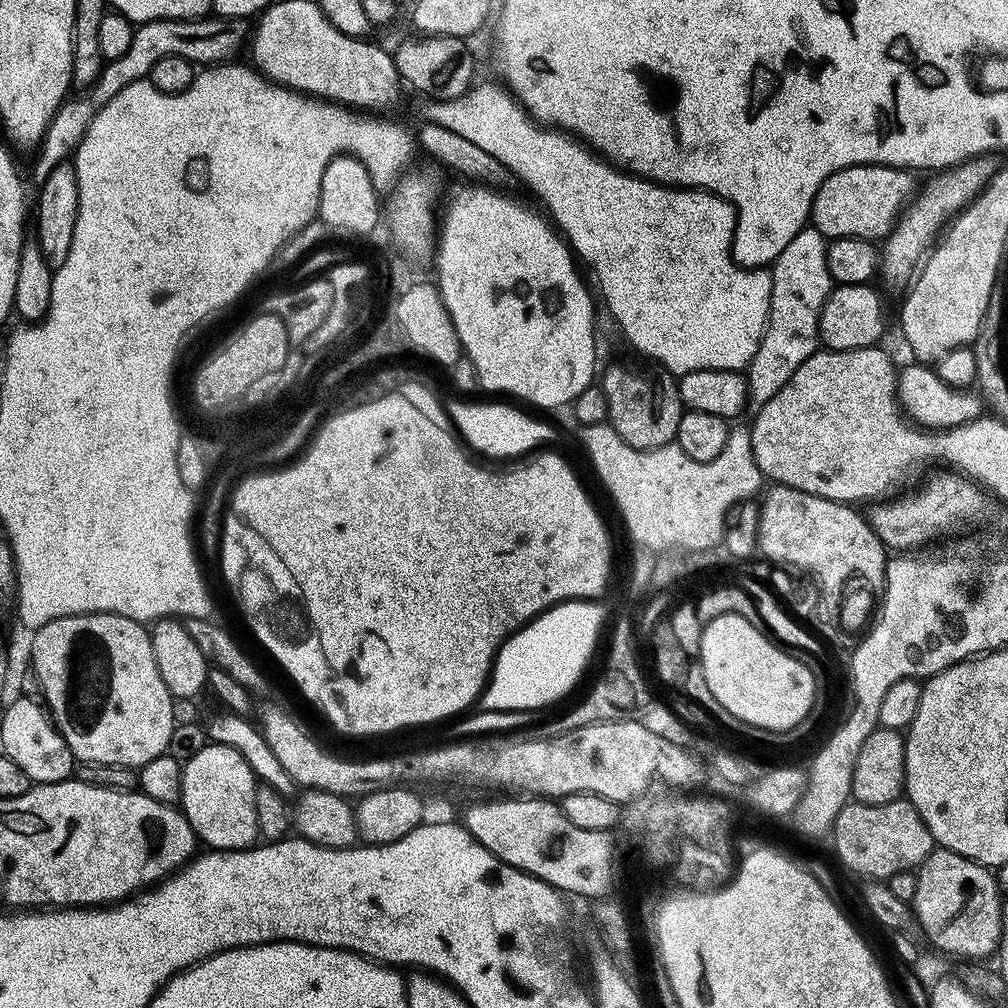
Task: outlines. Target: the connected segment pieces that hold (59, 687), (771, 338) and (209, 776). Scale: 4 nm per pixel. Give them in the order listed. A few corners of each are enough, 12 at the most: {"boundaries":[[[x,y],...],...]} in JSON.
{"boundaries":[[[113,612],[35,629],[30,668],[73,757],[167,753],[151,631]],[[806,226],[770,265],[768,324],[748,364],[758,410],[821,347],[834,281]],[[208,742],[183,763],[179,807],[197,841],[238,852],[260,836],[258,780]]]}

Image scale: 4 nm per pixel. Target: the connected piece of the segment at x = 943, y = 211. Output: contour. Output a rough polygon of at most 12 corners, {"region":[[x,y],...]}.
{"region":[[988,156],[937,171],[882,244],[879,275],[907,285],[988,184]]}

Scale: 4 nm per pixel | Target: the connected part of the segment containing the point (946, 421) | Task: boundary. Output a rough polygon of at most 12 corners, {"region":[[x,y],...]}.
{"region":[[927,363],[899,369],[896,399],[925,430],[985,415],[979,391],[952,388]]}

